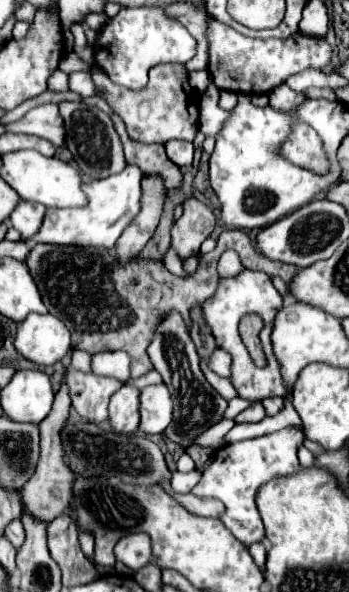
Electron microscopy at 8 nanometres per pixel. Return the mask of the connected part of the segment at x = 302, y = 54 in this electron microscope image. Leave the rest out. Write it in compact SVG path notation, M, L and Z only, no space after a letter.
M208 22L208 70L214 78L214 84L220 90L232 90L232 92L254 92L266 94L278 84L282 84L290 74L302 72L306 68L324 68L330 64L332 48L324 38L308 38L300 32L286 38L286 40L258 40L258 38L246 38L238 34L234 28L222 24L222 22Z

